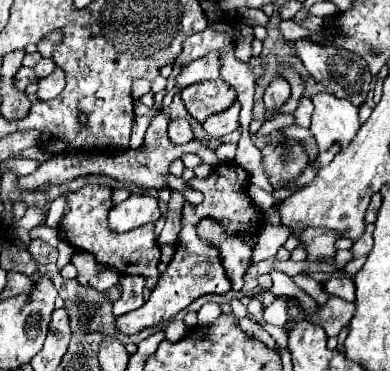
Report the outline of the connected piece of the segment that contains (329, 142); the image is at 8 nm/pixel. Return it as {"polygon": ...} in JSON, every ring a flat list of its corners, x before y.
{"polygon":[[319,93,313,99,315,111,311,117,311,133,321,151,327,151,335,143,347,149,355,139,361,123,357,107,347,99,337,99,331,93]]}

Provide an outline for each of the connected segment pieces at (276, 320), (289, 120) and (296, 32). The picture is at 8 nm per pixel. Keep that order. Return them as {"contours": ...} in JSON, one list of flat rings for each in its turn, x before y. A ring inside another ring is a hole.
{"contours":[[[277,297,271,305,263,309,263,321,261,323,271,323,283,327,289,319,289,305,301,305,299,297]],[[277,114,271,120,267,120,261,128,255,133,256,136,267,136,271,133,278,131,286,126,294,124,293,114]],[[292,20,282,21,279,25,280,34,288,41,296,41,297,39,310,36,310,31,297,25]]]}

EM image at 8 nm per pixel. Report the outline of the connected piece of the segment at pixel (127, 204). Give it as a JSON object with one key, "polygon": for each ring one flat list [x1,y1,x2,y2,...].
{"polygon":[[131,195,121,205,109,211,109,229,115,233,127,233,145,223,155,223,161,217,157,201,149,195]]}

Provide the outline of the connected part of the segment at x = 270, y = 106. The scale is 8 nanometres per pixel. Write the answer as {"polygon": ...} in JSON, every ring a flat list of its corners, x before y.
{"polygon":[[275,77,275,79,267,85,265,95,263,95,267,113,271,113,271,115,279,113,281,107,285,105,285,101,289,99,289,95,291,95,291,87,289,87,289,83,287,83,283,77]]}

